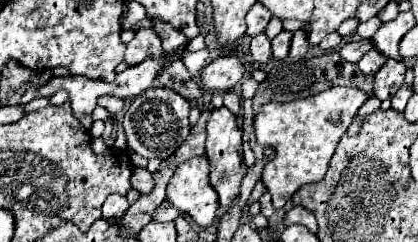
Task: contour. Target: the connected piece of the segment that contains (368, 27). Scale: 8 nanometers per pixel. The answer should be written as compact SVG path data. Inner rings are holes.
M373 17L373 19L365 21L365 23L359 23L357 35L359 35L361 39L371 39L373 33L375 33L379 27L381 27L381 19L379 19L379 17Z

